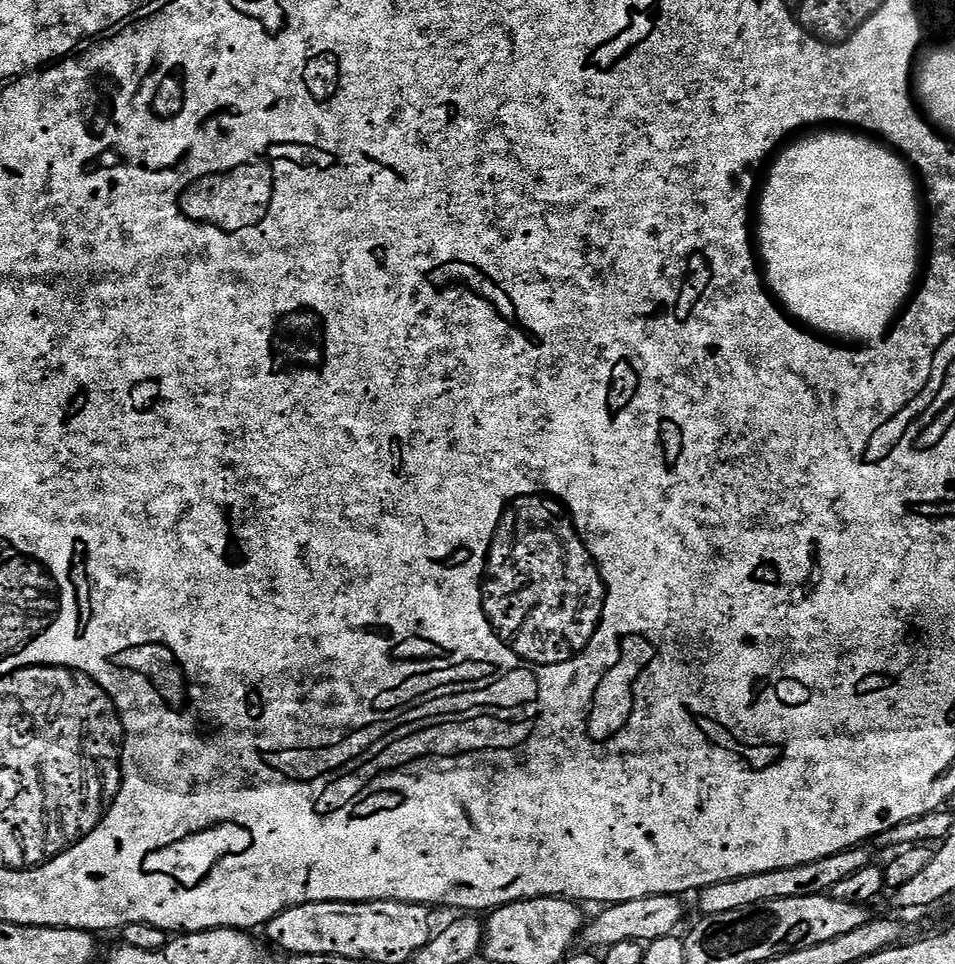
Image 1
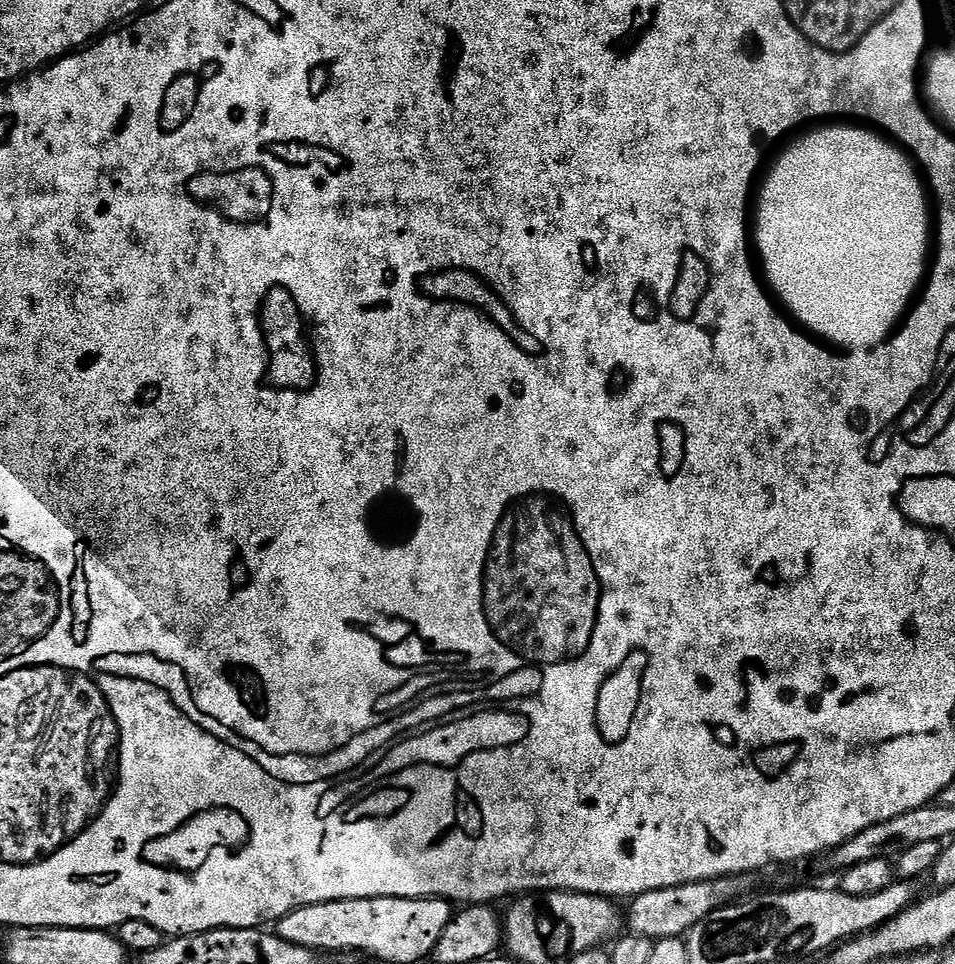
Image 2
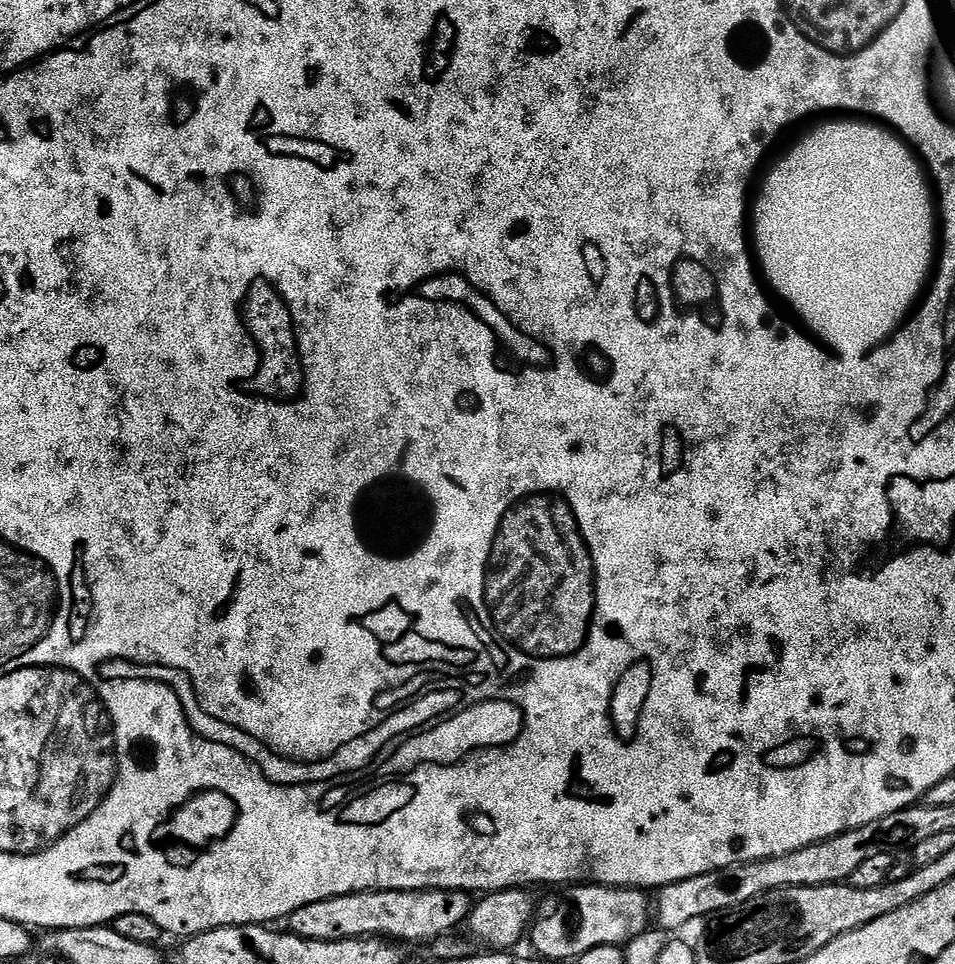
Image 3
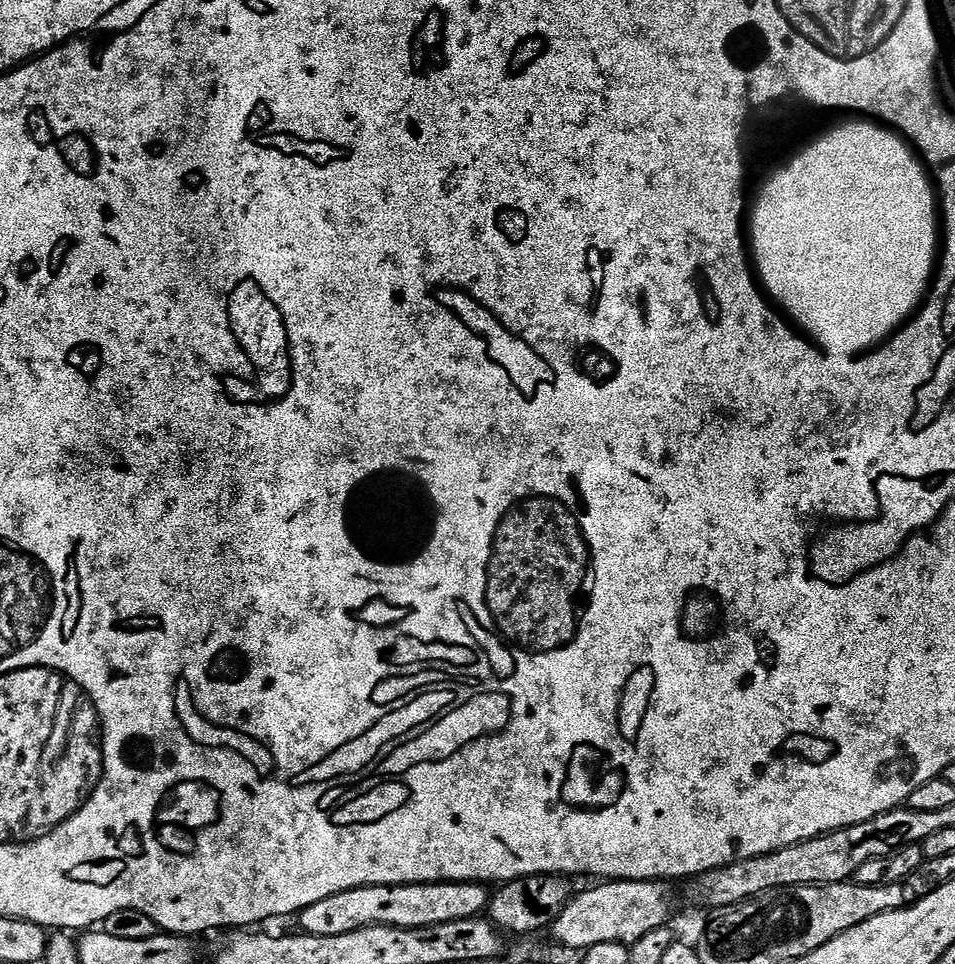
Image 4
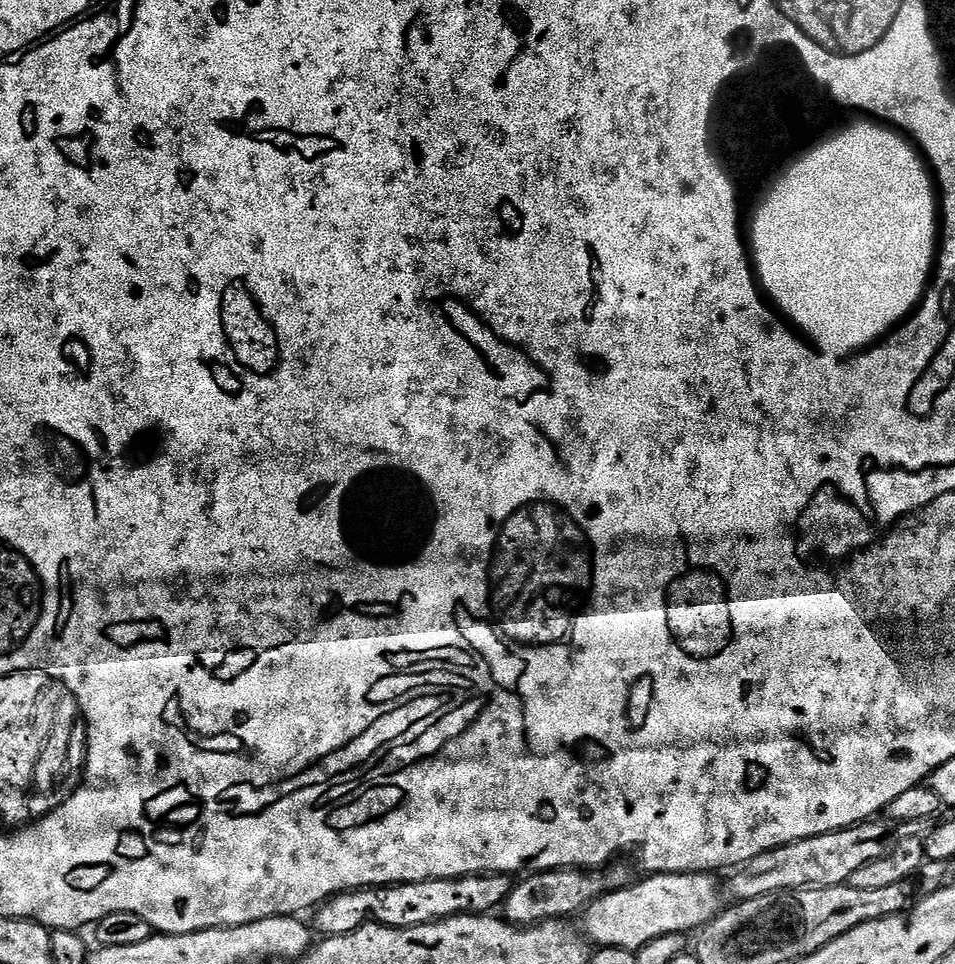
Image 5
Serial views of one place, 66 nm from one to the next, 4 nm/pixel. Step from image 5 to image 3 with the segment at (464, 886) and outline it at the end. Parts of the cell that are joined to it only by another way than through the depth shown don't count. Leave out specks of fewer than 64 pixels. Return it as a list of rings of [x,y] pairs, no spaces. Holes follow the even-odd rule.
[[[427,888],[421,892],[351,892],[348,896],[335,896],[322,902],[310,902],[310,906],[302,906],[287,917],[286,924],[293,936],[301,936],[307,940],[342,940],[349,936],[378,936],[405,945],[424,944],[447,936],[457,931],[456,927],[463,925],[471,914],[474,900],[467,892],[458,890],[442,890]]]

